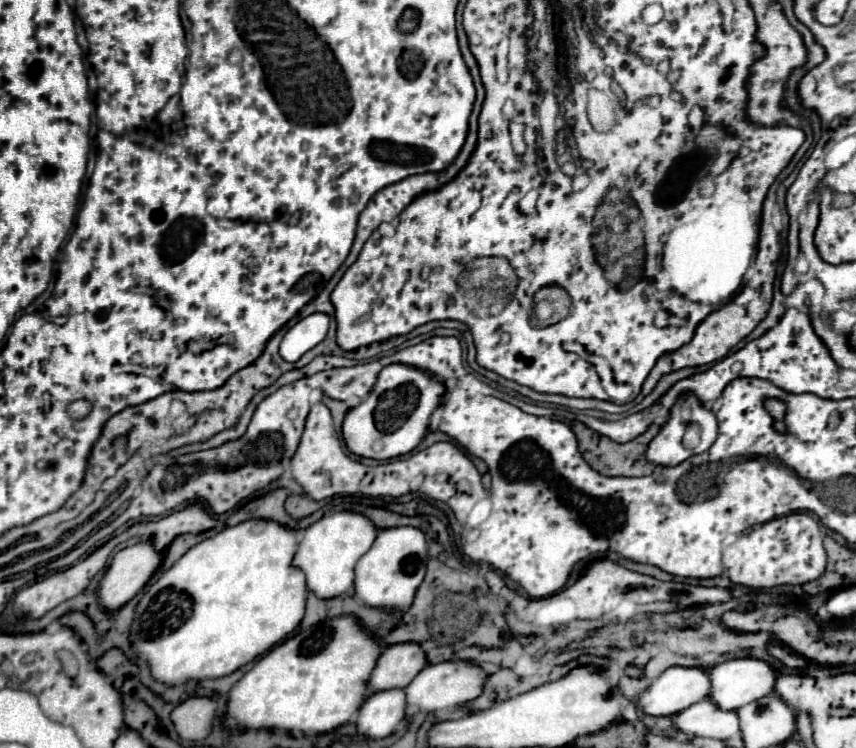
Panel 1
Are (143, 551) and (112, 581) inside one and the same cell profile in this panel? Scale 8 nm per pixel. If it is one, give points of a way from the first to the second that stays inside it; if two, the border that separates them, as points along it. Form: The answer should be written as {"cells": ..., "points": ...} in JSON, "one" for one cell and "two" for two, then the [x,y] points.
{"cells":"one","points":[[129,569]]}

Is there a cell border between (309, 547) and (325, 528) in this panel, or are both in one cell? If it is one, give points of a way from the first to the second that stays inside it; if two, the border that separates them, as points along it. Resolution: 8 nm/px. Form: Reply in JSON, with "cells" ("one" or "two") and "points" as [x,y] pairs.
{"cells":"one","points":[[315,536]]}

